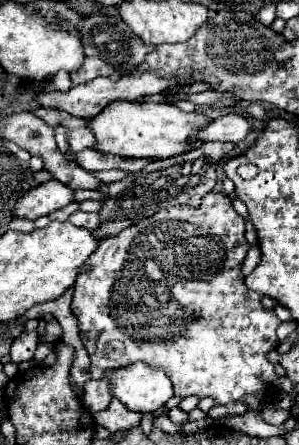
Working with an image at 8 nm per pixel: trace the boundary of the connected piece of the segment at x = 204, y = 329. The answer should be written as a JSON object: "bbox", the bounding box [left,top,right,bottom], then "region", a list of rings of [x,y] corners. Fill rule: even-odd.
{"bbox":[71,191,281,405],"region":[[[213,191],[203,197],[199,209],[161,209],[153,217],[145,217],[103,241],[89,259],[89,271],[77,277],[71,303],[81,341],[91,359],[91,377],[101,379],[105,369],[141,361],[149,367],[165,369],[173,381],[175,395],[189,397],[191,393],[197,397],[213,397],[217,405],[245,401],[249,393],[275,387],[277,373],[267,353],[279,343],[275,329],[281,321],[273,309],[261,307],[263,295],[245,287],[241,263],[247,251],[245,219],[233,209],[227,195]]]}

